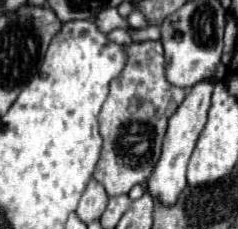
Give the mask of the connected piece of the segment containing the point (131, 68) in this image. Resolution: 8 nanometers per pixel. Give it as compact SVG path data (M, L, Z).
M160 42L124 44L124 52L128 62L120 76L110 82L108 98L98 114L104 144L94 178L106 188L108 196L128 194L132 186L142 184L152 174L162 152L168 118L186 96L184 88L168 84L164 76L164 50Z

